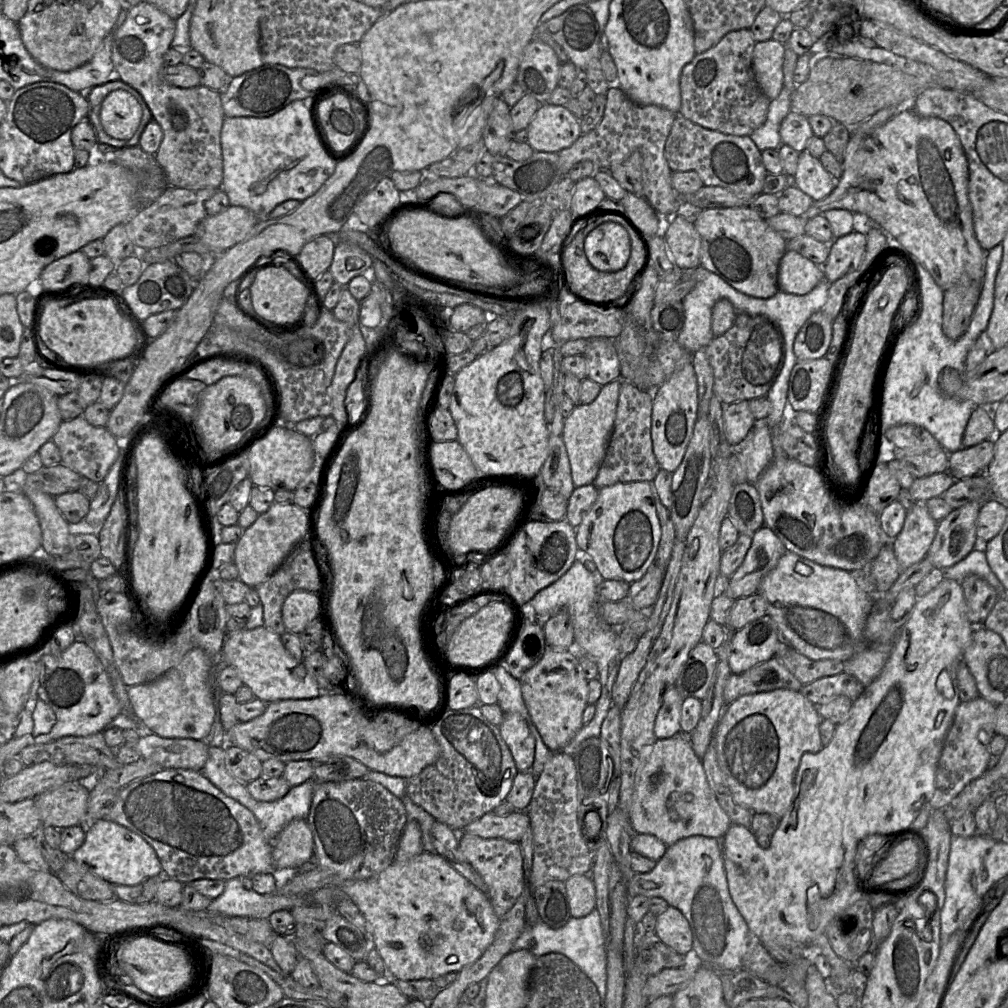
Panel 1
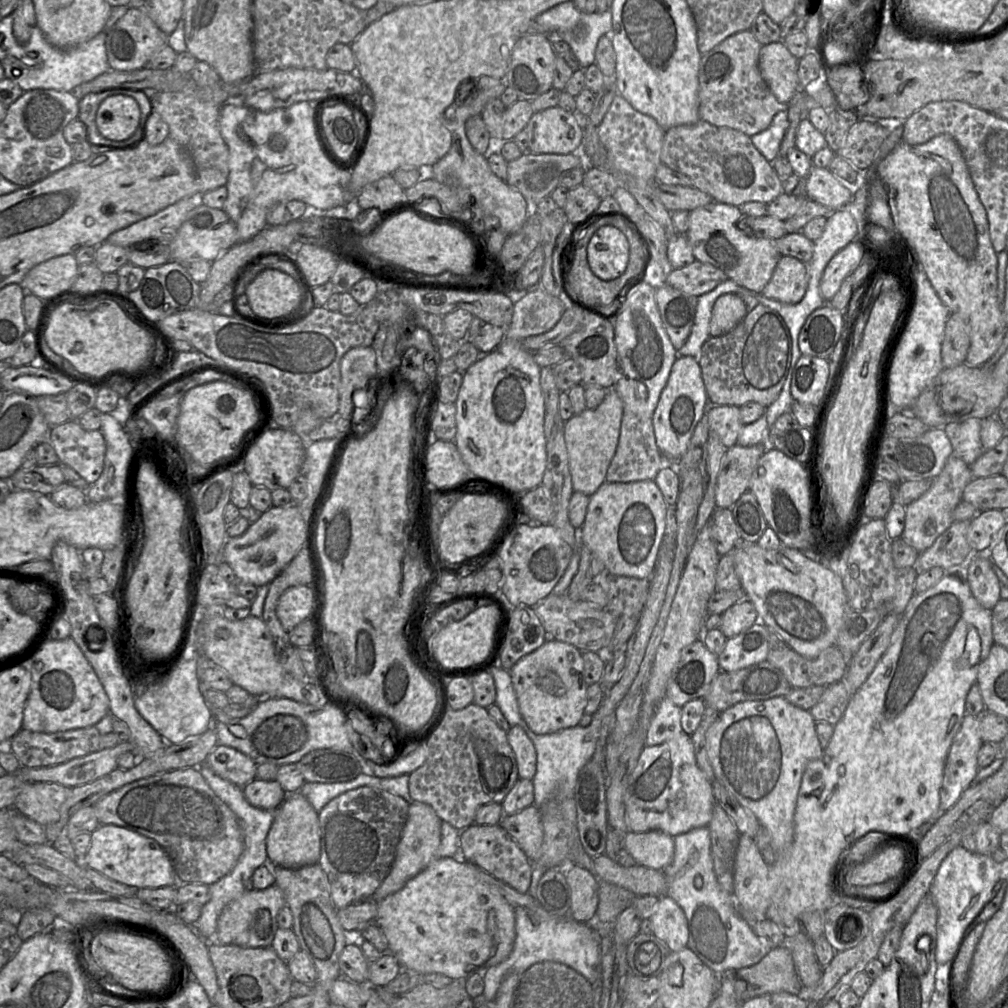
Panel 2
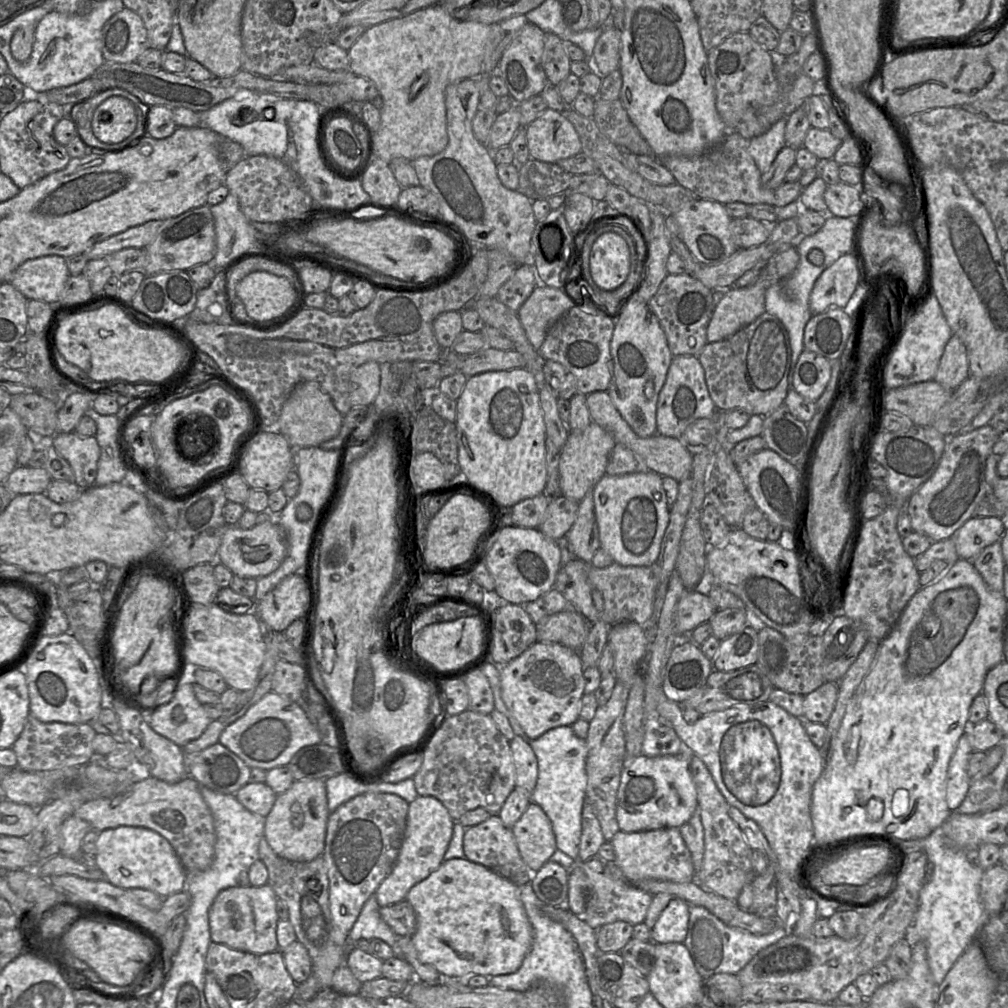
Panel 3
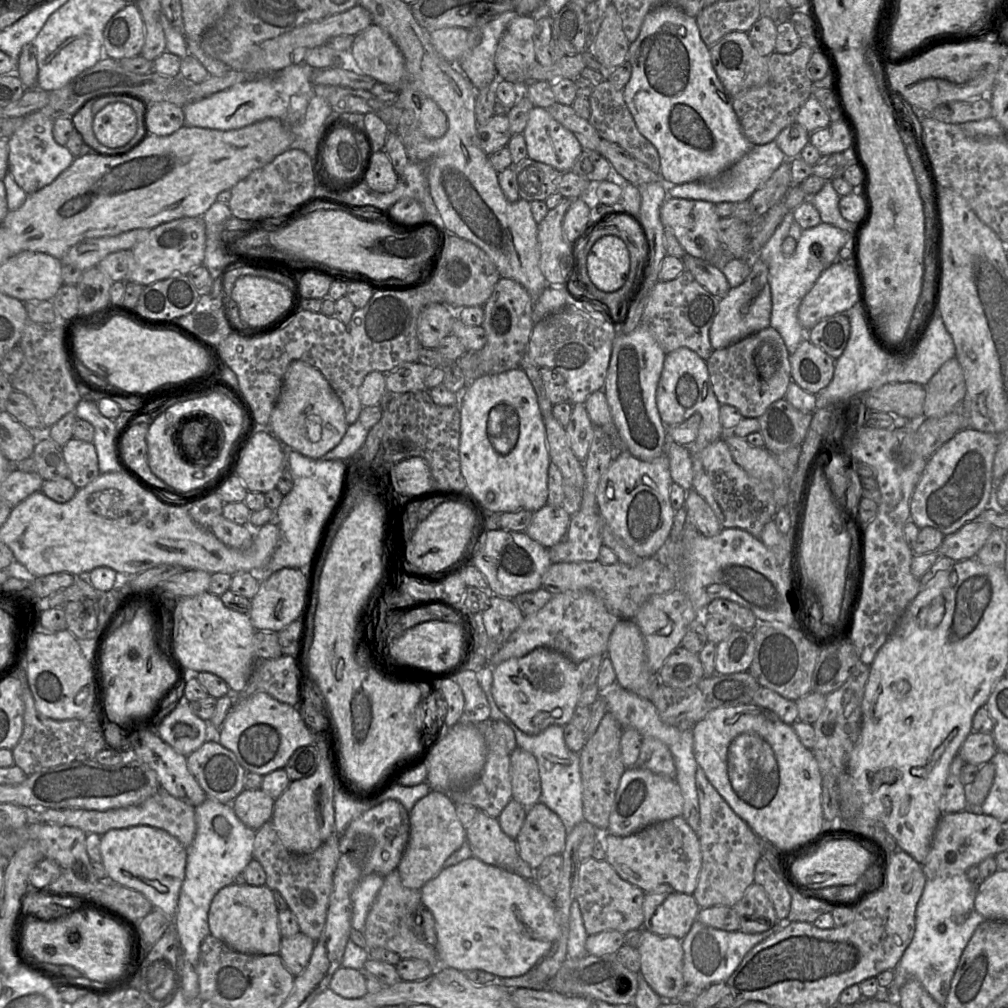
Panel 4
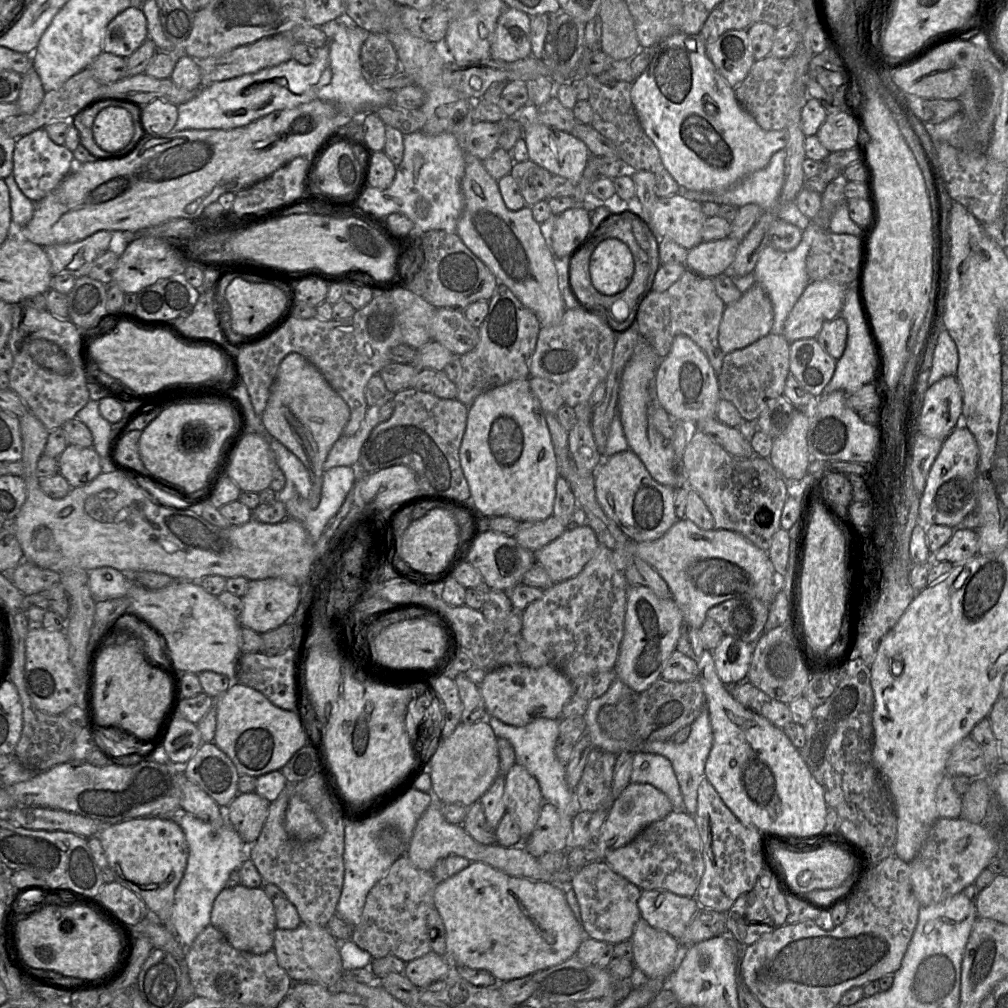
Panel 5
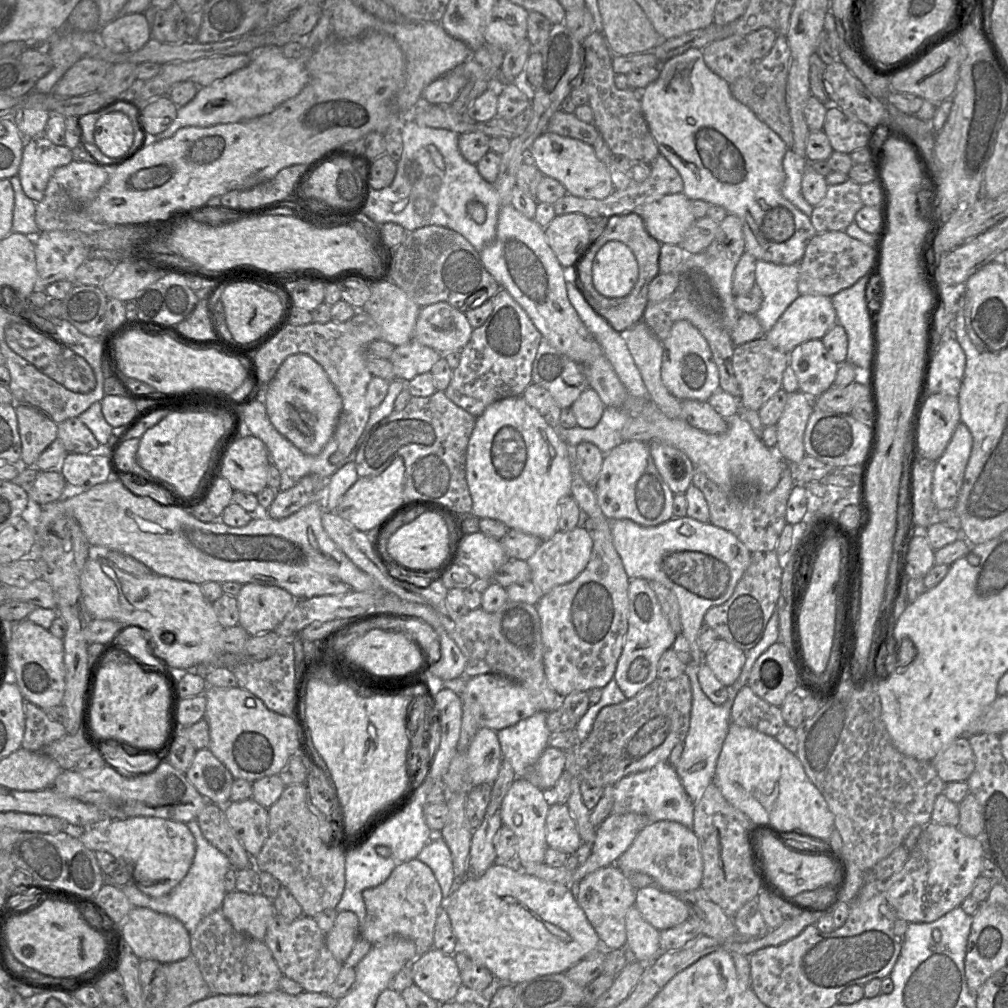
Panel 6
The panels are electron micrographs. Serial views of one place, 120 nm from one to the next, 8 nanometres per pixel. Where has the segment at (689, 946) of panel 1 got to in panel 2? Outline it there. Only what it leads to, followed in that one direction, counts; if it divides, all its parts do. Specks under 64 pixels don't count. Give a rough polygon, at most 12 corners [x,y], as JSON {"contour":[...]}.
{"contour":[[662,896],[649,918],[653,935],[670,952],[687,947],[682,908]]}

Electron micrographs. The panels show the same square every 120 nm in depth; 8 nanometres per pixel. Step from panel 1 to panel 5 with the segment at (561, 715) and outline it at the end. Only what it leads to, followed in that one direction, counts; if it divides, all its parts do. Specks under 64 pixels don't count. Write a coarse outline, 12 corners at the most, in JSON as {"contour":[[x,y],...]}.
{"contour":[[507,665],[479,685],[512,726],[560,720],[572,682],[552,666]]}

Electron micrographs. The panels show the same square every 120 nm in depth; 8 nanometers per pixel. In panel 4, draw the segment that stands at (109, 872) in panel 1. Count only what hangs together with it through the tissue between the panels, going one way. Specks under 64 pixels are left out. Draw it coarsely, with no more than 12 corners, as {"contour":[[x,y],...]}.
{"contour":[[149,825],[101,835],[113,882],[174,921],[187,849]]}

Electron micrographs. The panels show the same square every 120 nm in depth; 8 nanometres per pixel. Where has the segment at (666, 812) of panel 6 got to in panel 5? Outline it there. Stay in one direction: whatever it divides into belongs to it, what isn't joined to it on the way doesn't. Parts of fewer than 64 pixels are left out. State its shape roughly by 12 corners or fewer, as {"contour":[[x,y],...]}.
{"contour":[[635,753],[630,782],[654,786],[686,812],[666,757]]}

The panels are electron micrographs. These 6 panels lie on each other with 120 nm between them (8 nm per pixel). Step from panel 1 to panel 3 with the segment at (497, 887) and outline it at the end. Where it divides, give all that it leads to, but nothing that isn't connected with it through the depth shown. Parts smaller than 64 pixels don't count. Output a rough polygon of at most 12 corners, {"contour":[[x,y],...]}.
{"contour":[[498,815],[466,828],[464,856],[520,887],[532,880]]}

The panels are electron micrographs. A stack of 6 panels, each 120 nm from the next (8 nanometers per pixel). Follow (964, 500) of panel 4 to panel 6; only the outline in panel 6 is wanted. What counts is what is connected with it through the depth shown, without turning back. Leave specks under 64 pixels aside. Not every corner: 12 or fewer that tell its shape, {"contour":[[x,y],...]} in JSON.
{"contour":[[960,422],[935,463],[932,500],[955,507],[972,446]]}

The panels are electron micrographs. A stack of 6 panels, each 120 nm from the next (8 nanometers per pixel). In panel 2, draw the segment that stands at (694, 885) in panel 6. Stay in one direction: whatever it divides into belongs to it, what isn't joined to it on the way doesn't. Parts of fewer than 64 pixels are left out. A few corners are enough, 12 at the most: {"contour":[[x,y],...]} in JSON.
{"contour":[[628,831],[623,848],[637,865],[663,871],[674,838],[662,831]]}

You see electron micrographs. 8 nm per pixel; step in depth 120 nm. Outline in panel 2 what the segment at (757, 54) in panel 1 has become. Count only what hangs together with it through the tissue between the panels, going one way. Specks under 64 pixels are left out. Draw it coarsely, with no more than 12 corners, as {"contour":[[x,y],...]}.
{"contour":[[782,41],[759,52],[762,78],[784,104],[800,89],[798,60]]}

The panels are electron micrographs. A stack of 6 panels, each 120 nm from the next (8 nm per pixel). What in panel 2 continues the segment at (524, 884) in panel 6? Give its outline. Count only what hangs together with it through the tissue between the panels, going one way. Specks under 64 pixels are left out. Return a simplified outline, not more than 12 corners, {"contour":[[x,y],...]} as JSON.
{"contour":[[459,856],[377,902],[403,970],[506,960],[515,909]]}

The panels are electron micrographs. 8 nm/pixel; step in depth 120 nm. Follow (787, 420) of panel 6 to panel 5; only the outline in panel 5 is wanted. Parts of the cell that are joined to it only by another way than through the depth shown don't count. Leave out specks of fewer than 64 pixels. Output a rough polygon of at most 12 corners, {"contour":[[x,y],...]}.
{"contour":[[797,408],[768,459],[784,479],[809,474],[809,417]]}

